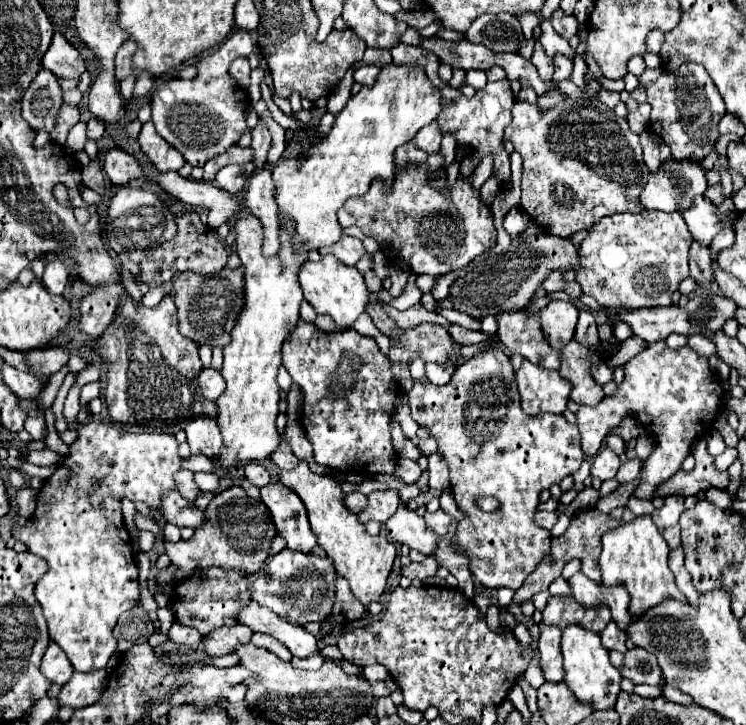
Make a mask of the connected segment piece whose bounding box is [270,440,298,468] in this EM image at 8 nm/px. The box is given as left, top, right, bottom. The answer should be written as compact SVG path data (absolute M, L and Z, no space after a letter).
M282 440L282 450L276 450L270 458L278 468L294 468L298 464L298 458L294 456L288 440Z

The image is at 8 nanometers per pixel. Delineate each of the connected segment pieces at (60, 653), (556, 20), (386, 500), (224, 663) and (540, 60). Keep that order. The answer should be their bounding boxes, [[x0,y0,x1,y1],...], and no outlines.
[[42,642,74,684],[550,8,578,40],[360,490,400,524],[198,654,239,668],[532,42,554,80]]

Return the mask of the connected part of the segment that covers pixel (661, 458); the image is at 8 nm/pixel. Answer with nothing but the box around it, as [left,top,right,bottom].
[576,340,724,498]

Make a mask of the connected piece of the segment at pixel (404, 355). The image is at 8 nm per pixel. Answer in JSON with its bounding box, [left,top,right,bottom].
[368,300,458,366]

